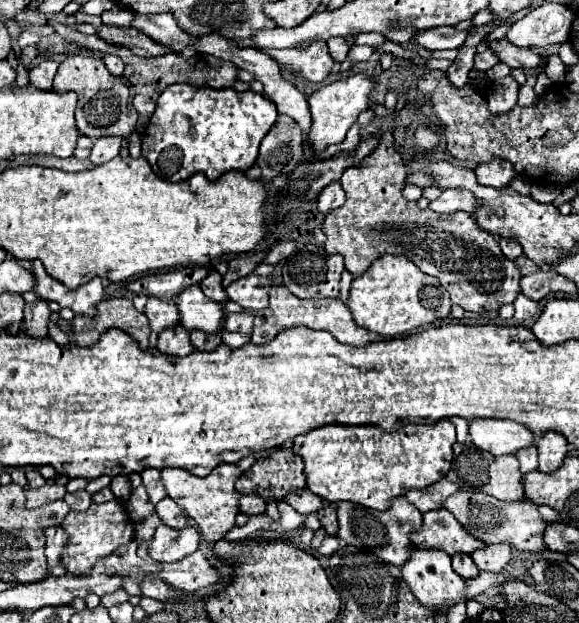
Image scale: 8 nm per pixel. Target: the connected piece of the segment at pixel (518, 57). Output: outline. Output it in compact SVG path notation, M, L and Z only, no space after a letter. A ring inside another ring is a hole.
M505 38L491 42L489 48L495 52L495 56L499 58L499 62L507 64L509 68L523 68L527 74L535 72L535 66L539 66L543 70L545 66L545 58L539 54L533 54L529 48L519 48L511 42L507 42Z

